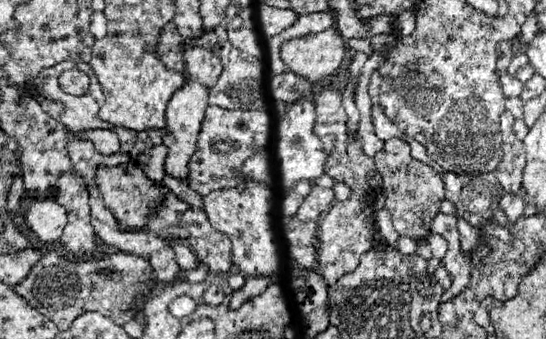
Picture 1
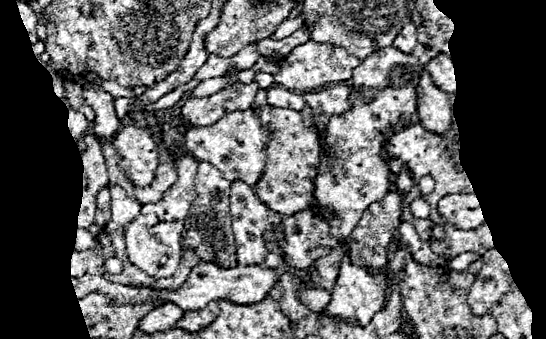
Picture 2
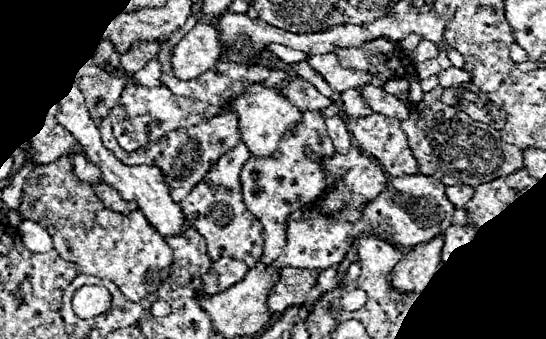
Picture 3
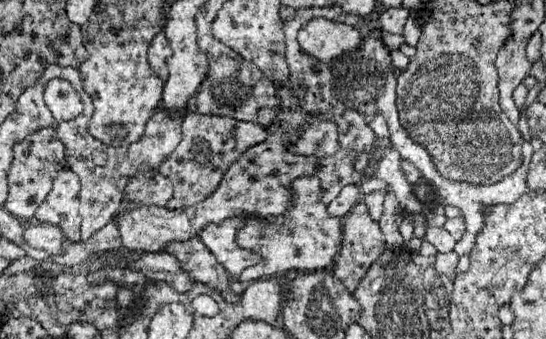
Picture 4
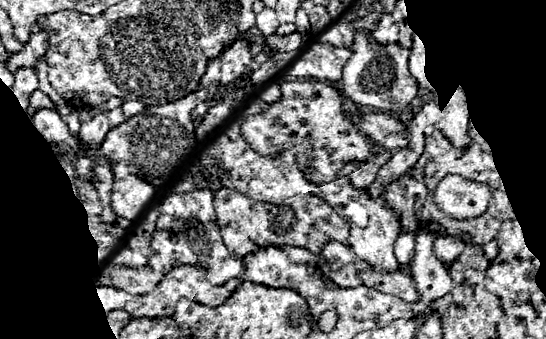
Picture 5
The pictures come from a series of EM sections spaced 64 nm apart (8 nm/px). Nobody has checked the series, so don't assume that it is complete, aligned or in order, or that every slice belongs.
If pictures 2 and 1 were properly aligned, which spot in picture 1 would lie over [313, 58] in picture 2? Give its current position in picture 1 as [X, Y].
[351, 244]

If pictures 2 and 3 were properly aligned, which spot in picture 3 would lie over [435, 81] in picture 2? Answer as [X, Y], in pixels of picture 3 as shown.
[442, 244]

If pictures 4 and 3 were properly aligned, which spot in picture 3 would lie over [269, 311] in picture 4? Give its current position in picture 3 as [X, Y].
[393, 251]

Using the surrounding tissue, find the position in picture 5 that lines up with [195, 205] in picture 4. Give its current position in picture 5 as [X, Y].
[330, 207]

